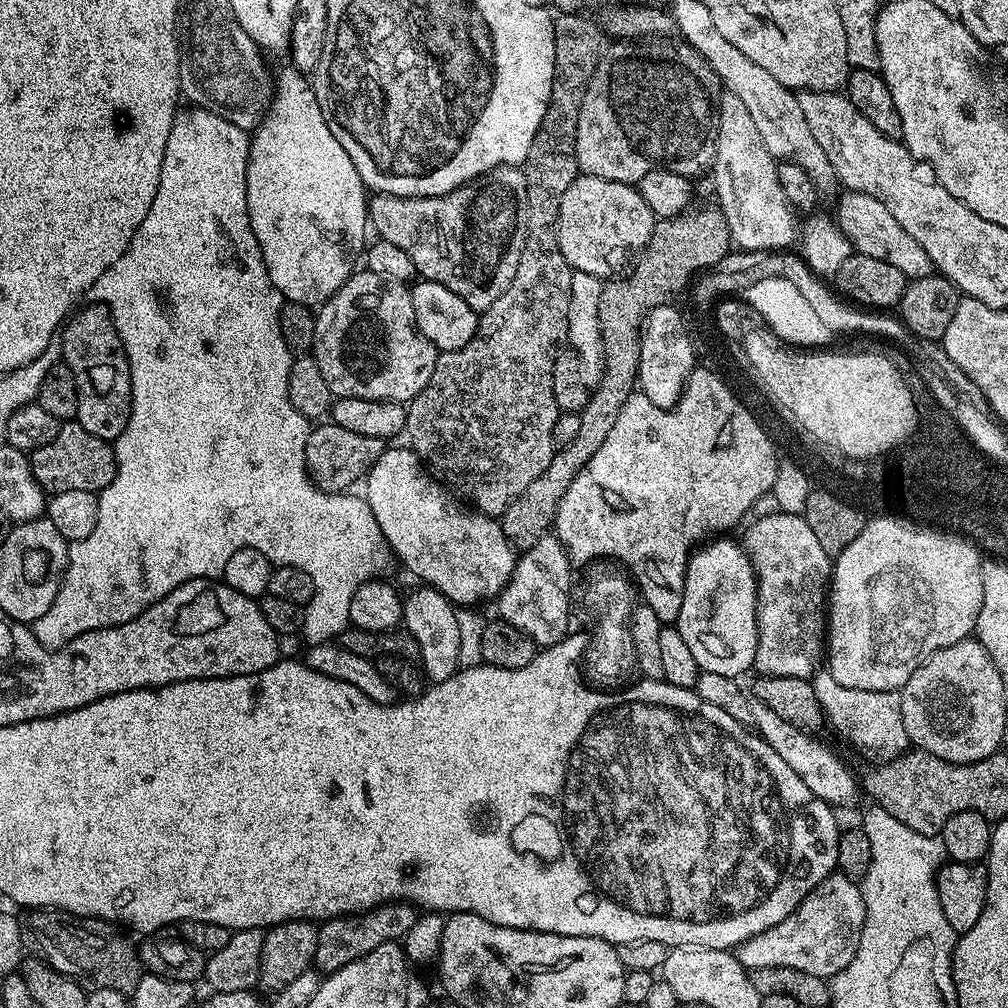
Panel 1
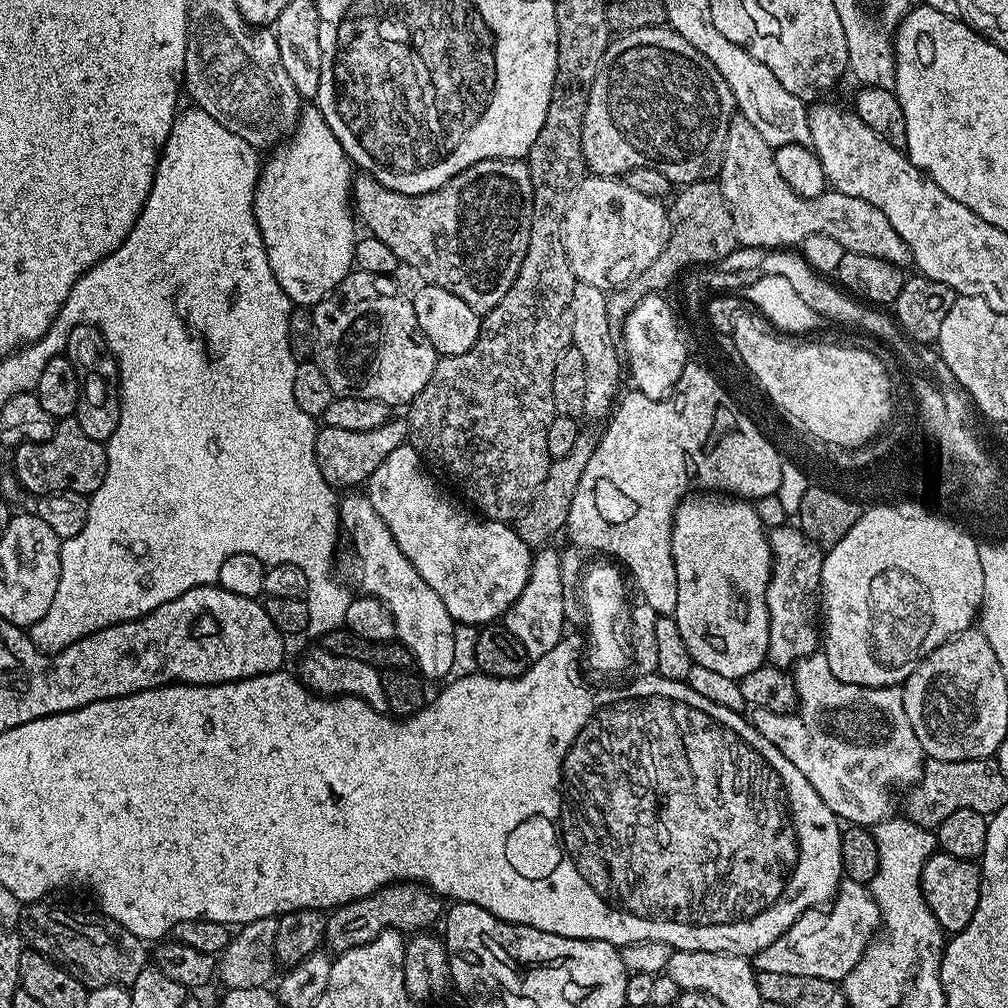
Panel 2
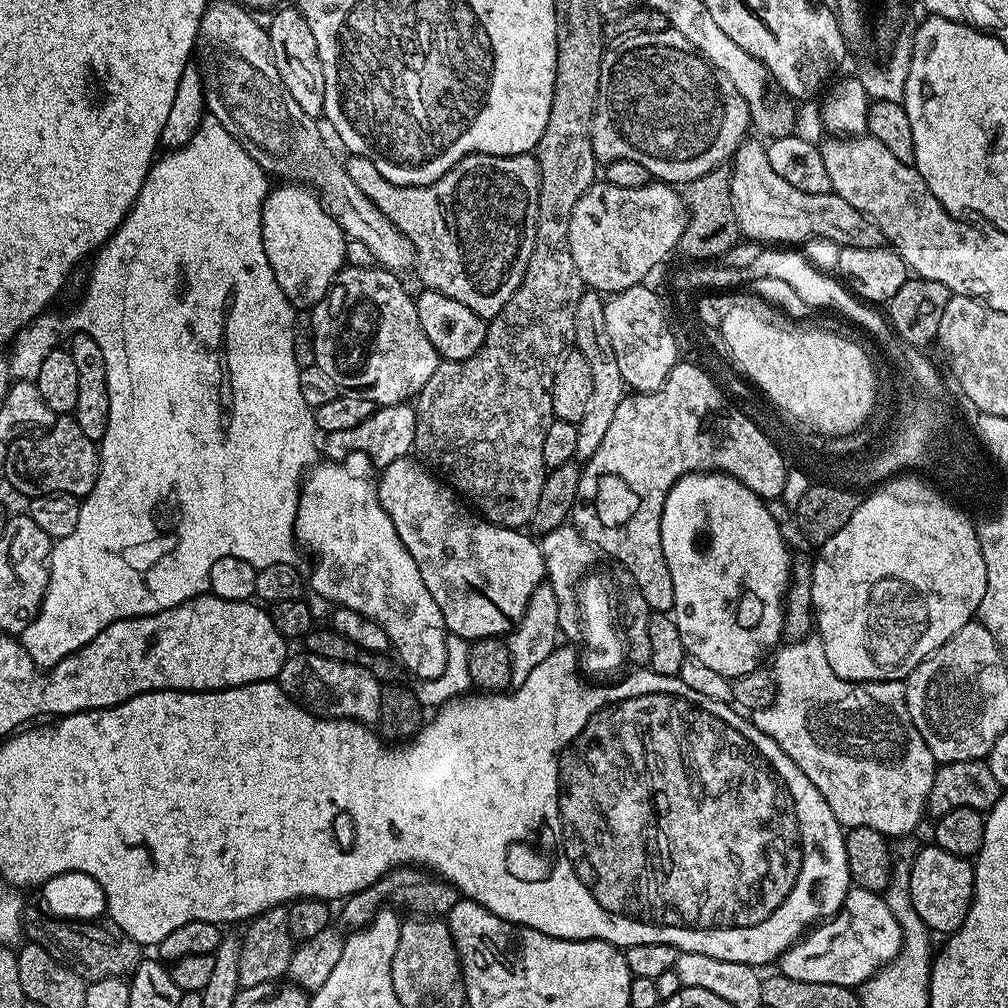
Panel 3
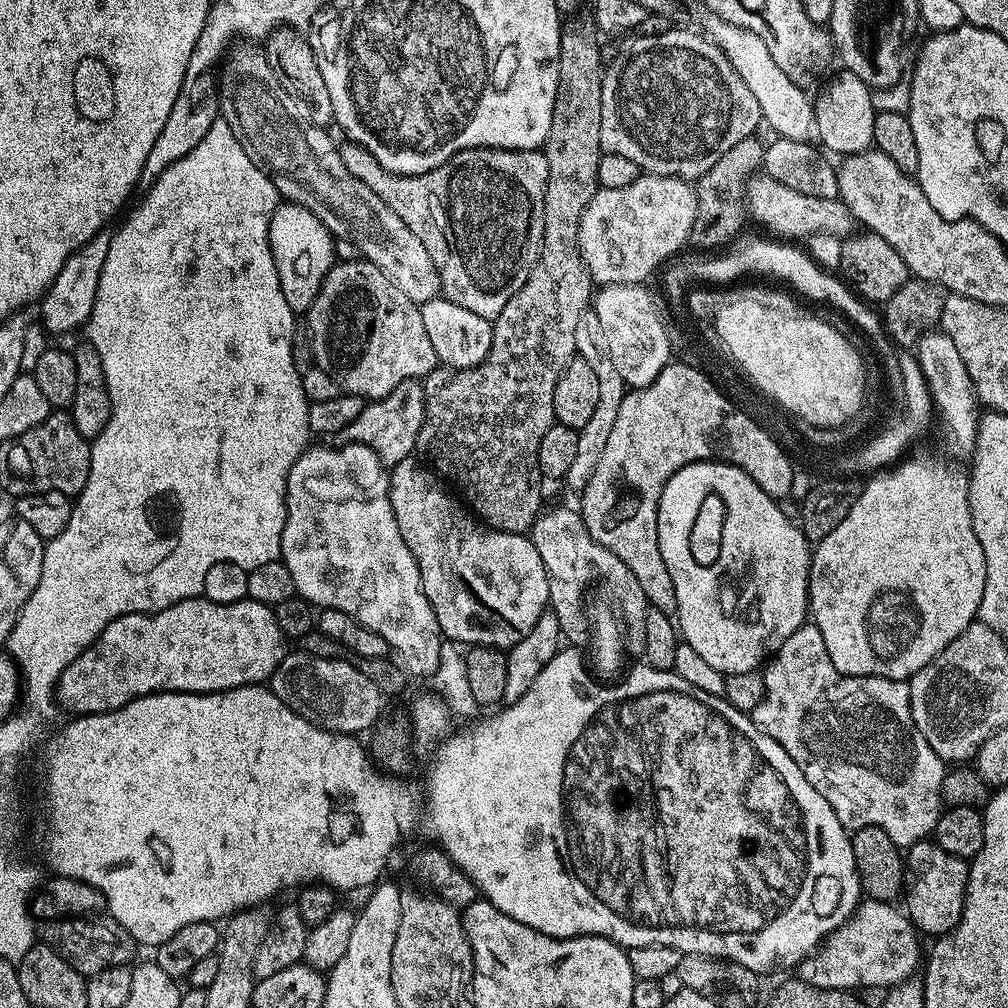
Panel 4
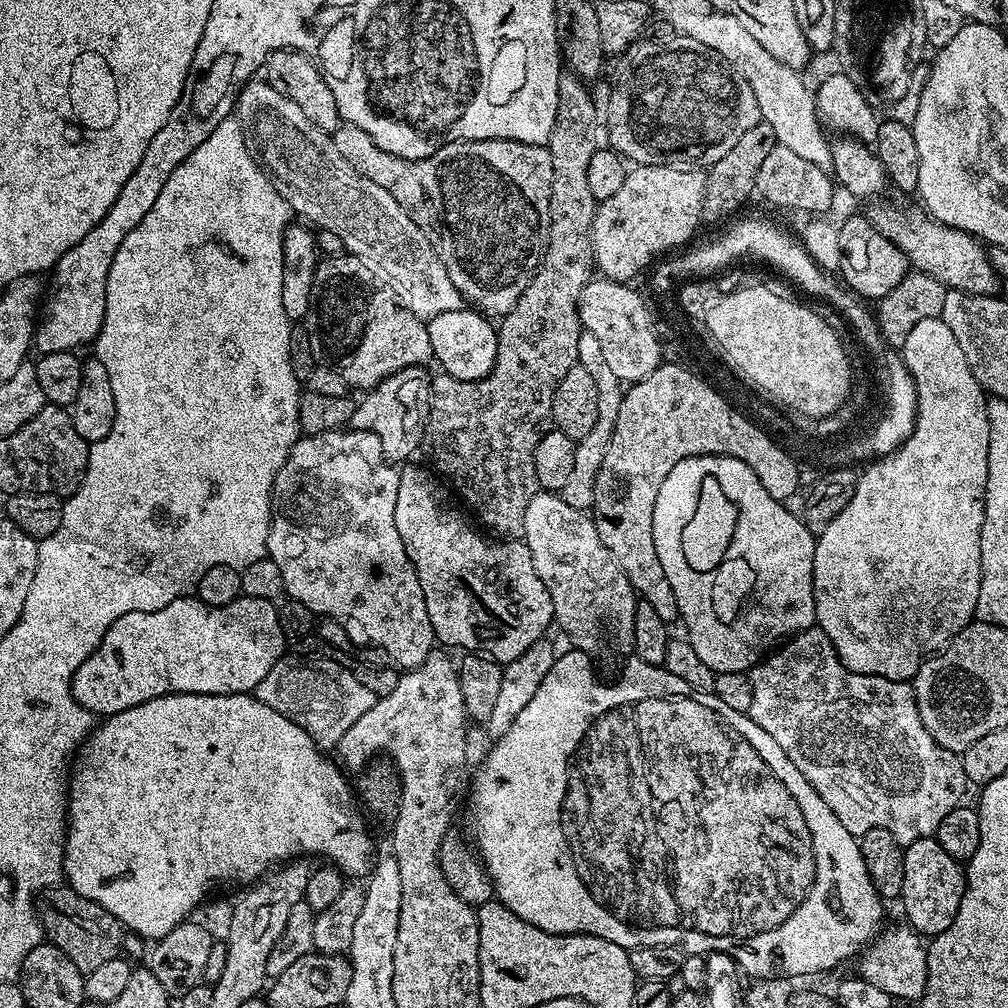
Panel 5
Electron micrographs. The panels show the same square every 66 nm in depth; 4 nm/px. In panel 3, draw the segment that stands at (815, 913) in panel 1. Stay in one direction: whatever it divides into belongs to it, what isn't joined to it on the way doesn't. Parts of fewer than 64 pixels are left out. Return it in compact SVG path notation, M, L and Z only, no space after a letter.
M853 886L849 888L844 904L834 915L805 932L780 956L778 972L786 978L795 978L797 982L830 982L834 986L856 990L900 953L903 941L902 926L890 910L887 899L879 892Z

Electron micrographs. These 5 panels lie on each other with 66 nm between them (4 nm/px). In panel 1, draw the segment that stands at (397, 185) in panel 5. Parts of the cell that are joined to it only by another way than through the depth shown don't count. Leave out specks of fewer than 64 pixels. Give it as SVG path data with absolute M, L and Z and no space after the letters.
M511 164L491 168L470 183L441 196L391 196L377 192L369 199L368 219L371 227L380 231L377 232L379 239L394 242L394 246L399 246L406 250L406 254L410 254L410 262L414 262L417 273L423 279L454 290L454 294L458 294L458 298L462 298L466 306L479 314L498 302L502 294L506 294L506 286L514 282L518 258L522 258L528 221L524 169Z

